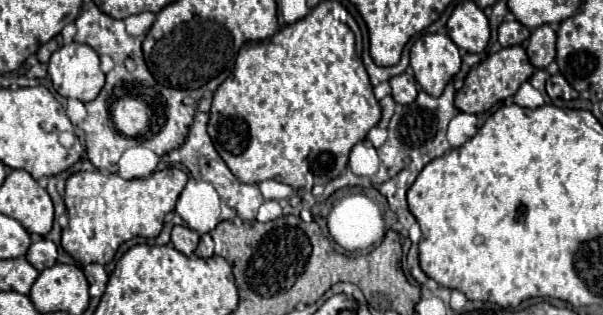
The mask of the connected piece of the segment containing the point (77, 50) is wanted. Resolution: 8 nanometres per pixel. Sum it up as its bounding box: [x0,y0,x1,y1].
[48,42,104,102]

